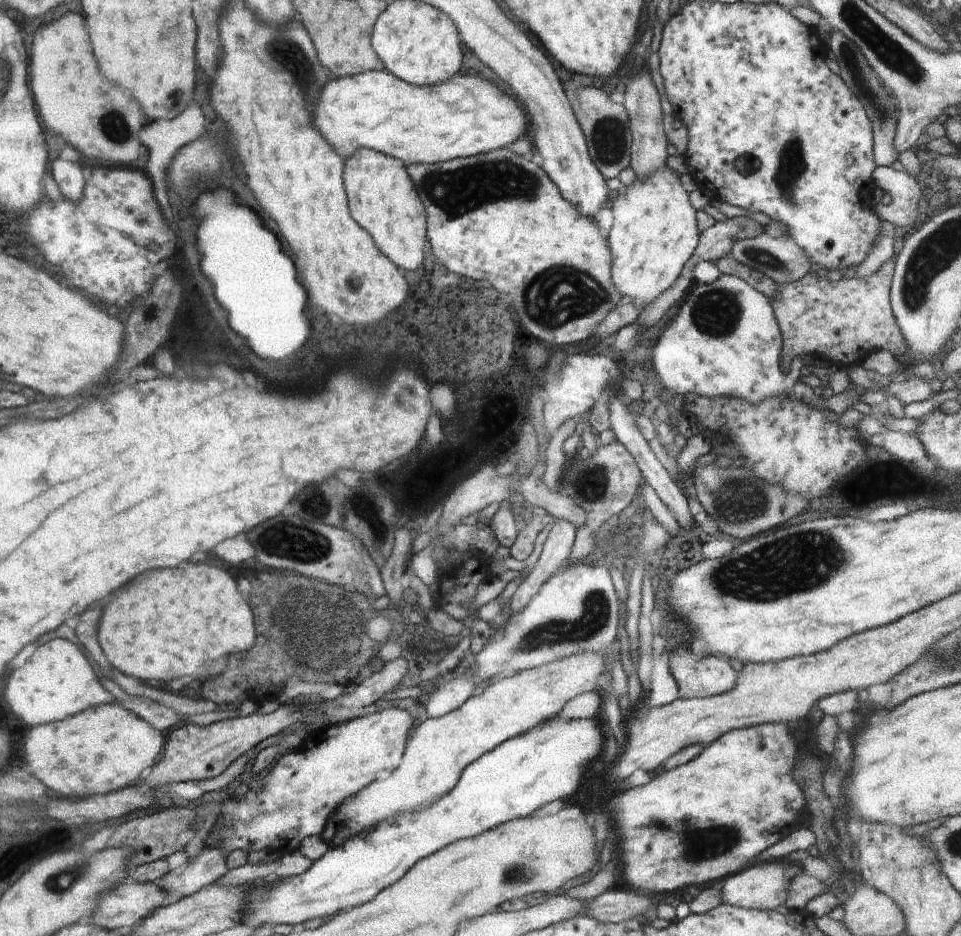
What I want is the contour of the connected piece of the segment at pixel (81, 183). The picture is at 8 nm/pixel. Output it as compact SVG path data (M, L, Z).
M56 158L52 161L52 176L58 183L60 192L66 198L82 198L86 181L82 175L81 166L77 161Z

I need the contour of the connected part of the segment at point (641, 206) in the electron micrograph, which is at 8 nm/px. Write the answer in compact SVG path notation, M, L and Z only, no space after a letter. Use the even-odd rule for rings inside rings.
M667 164L663 167L660 167L658 171L654 171L651 175L644 177L643 179L634 180L633 184L629 187L624 187L622 189L622 194L619 194L613 201L613 223L611 229L609 230L608 242L609 247L611 248L611 253L613 254L613 267L611 268L611 279L617 288L617 291L624 296L624 298L630 299L633 303L638 303L642 305L643 308L648 303L651 303L651 300L658 296L663 290L670 288L674 281L680 276L684 264L686 261L694 254L696 247L699 243L699 234L698 225L696 223L696 210L688 199L688 192L682 187L680 183L679 176L676 172L671 169Z

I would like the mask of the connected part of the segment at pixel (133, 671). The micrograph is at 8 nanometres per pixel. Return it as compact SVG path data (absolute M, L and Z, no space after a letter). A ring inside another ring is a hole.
M192 564L188 570L178 568L170 568L170 570L148 570L144 572L144 576L136 576L136 580L132 580L132 584L128 584L128 588L120 588L120 592L116 592L116 600L108 602L108 608L104 608L104 624L100 624L100 644L104 644L104 652L108 652L108 660L112 660L112 664L116 664L116 668L128 676L138 676L137 680L144 684L148 682L160 682L165 684L166 676L190 676L196 674L204 662L212 662L216 658L222 658L230 652L242 652L252 648L254 644L254 617L248 602L244 602L238 590L236 590L236 580L222 568L212 566L212 564Z

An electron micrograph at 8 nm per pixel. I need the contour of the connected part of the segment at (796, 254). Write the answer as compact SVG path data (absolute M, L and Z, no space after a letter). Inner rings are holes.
M762 233L753 238L734 240L729 255L743 265L762 272L779 286L796 282L810 272L811 262L804 254L802 247L798 246L788 234L773 238L766 233Z

